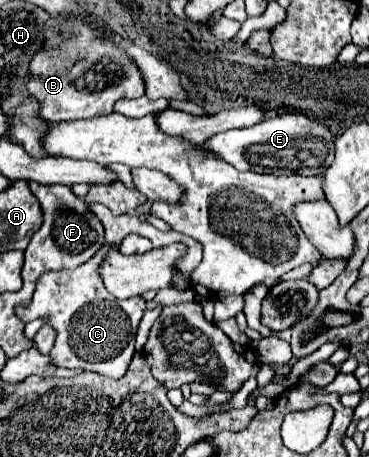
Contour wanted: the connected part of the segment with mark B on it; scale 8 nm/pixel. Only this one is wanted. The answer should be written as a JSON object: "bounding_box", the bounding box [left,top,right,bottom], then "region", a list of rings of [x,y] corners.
{"bounding_box":[27,18,145,124],"region":[[[49,18],[43,48],[29,64],[27,94],[37,100],[39,116],[47,124],[55,124],[61,120],[111,114],[117,100],[143,96],[145,82],[141,80],[141,72],[137,72],[137,64],[133,64],[117,44],[97,40],[85,24],[61,24],[61,20]]]}

